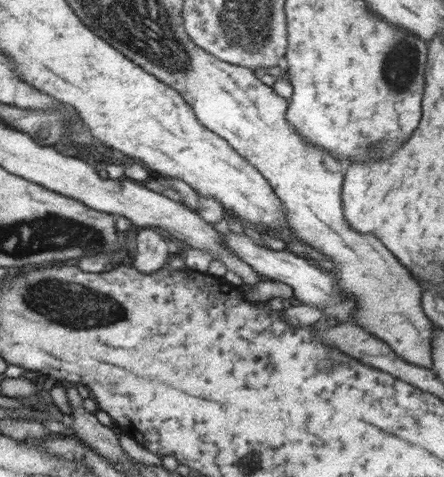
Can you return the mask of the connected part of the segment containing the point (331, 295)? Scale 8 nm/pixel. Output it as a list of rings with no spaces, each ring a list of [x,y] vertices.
[[[220,234],[222,242],[224,242],[224,250],[232,250],[242,262],[246,262],[256,274],[262,275],[265,280],[277,280],[288,284],[293,288],[294,305],[306,305],[308,307],[316,307],[323,312],[323,317],[335,318],[338,324],[350,323],[351,314],[353,314],[354,302],[352,300],[344,300],[340,296],[339,286],[331,273],[321,270],[314,261],[304,257],[297,256],[288,251],[274,251],[266,246],[258,246],[259,242],[254,242],[252,238],[246,235]]]

